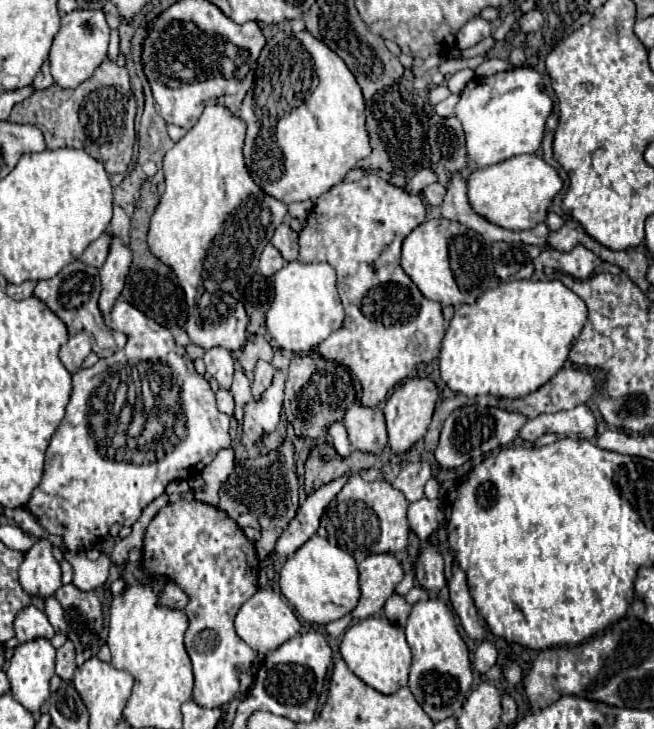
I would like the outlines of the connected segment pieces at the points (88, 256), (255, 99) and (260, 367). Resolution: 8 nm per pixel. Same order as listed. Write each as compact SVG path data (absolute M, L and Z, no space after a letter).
M102 234L98 240L94 240L86 250L84 254L80 256L80 260L88 266L94 266L94 268L102 268L106 256L108 256L108 248L110 248L110 236L108 234Z
M308 30L290 34L278 32L266 42L258 58L254 86L248 90L236 116L246 120L246 140L242 152L252 180L266 194L284 204L316 200L342 182L346 172L372 150L364 126L364 98L354 74L336 52L316 40Z
M260 360L260 362L256 364L254 384L252 384L252 396L254 396L254 400L258 400L258 396L272 384L274 374L276 374L276 368L274 368L270 362Z

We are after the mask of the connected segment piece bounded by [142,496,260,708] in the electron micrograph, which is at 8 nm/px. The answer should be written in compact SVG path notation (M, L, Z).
M186 496L178 502L166 504L148 524L142 546L142 566L148 576L170 580L186 592L188 604L184 608L184 614L188 616L188 630L184 644L194 666L194 700L204 708L222 708L236 696L240 688L238 670L248 670L256 656L256 652L236 634L234 616L238 608L258 590L260 560L254 542L246 538L242 528L224 510Z

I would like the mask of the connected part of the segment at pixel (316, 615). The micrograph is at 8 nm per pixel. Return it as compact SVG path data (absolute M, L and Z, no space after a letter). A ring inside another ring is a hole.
M314 534L306 544L302 544L294 556L290 556L280 568L280 588L288 602L298 610L298 614L314 624L328 624L354 610L358 604L358 570L354 558L332 546L326 538Z

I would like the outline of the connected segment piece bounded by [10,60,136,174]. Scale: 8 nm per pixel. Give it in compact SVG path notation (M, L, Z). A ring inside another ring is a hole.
M102 62L90 80L80 84L76 90L62 90L56 84L42 92L34 92L22 104L16 104L10 122L36 126L44 138L48 150L76 148L102 162L108 174L126 172L132 158L134 144L134 114L136 100L130 90L128 70L118 64ZM82 106L82 116L80 116Z

